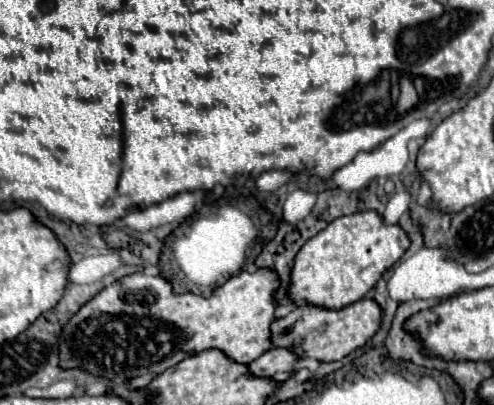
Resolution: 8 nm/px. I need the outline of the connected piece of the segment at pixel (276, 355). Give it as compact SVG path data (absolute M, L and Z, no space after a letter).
M270 348L262 356L258 356L254 362L248 364L250 376L256 378L270 378L276 372L292 372L296 366L296 354L286 348Z

